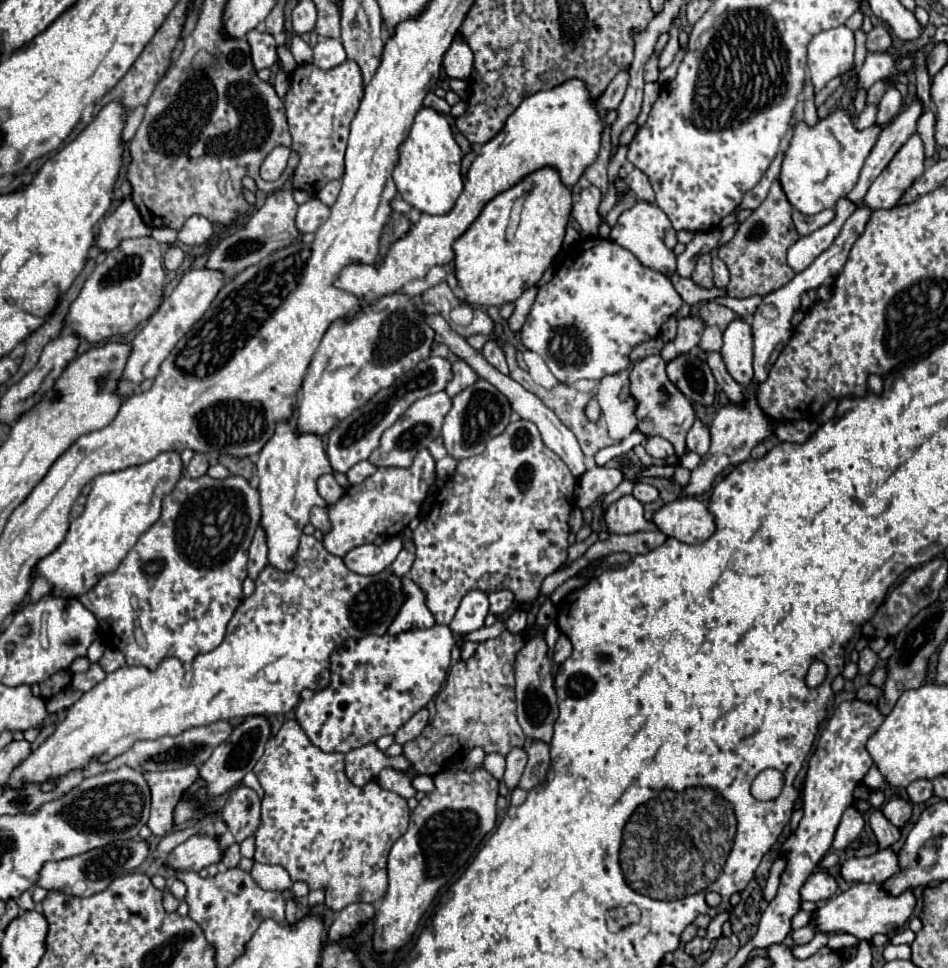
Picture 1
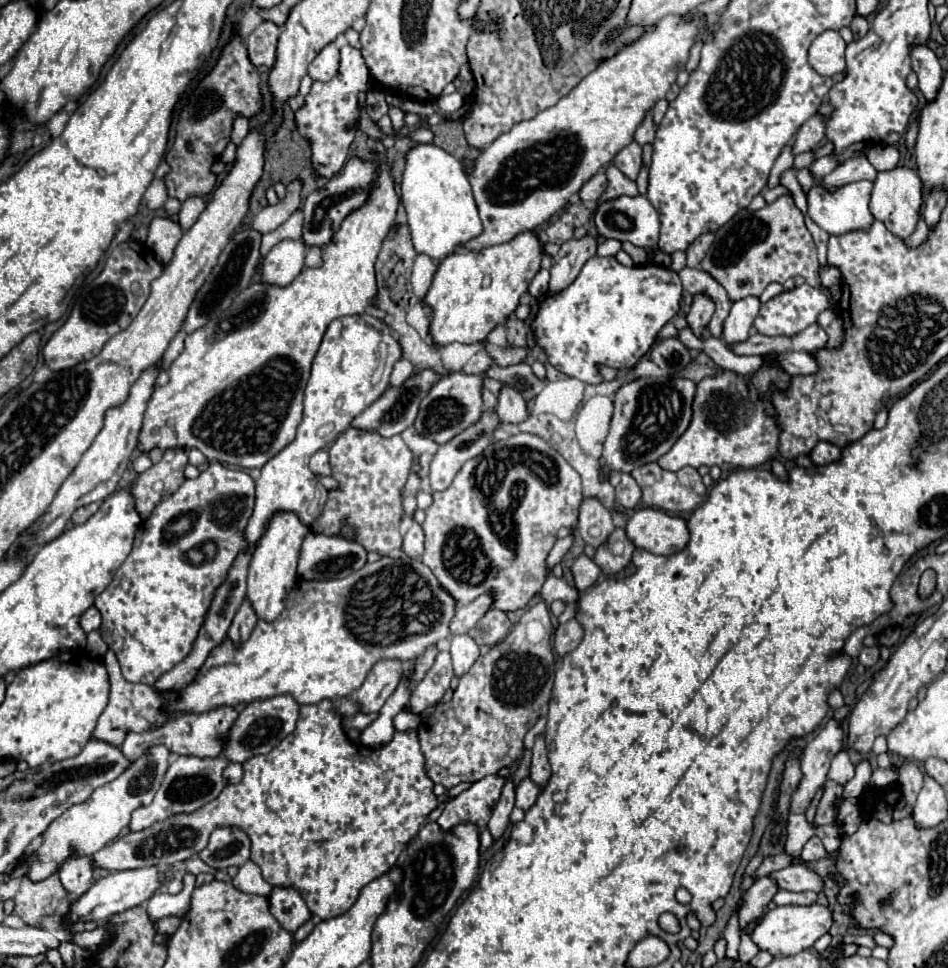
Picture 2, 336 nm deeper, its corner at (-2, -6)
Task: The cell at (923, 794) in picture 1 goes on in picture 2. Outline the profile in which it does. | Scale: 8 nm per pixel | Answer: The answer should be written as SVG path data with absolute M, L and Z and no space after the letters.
M906 761L900 765L900 777L898 777L898 787L902 791L902 797L904 797L904 807L900 809L894 809L894 819L904 819L912 813L912 805L916 801L916 795L922 787L922 771L918 769L916 763L912 761Z

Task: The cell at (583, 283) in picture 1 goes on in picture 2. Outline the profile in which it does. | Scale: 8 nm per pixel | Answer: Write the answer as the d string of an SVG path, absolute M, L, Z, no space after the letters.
M594 255L570 287L540 303L532 329L554 367L584 383L600 383L596 365L632 369L650 351L656 333L676 315L680 297L682 283L672 269L654 263L624 267L614 257Z

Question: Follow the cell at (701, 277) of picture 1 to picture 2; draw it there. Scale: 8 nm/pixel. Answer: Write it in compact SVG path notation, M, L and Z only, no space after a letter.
M704 233L704 235L700 235L700 237L686 249L686 265L688 265L688 267L698 267L700 261L704 259L708 247L712 245L712 241L714 241L714 233Z

